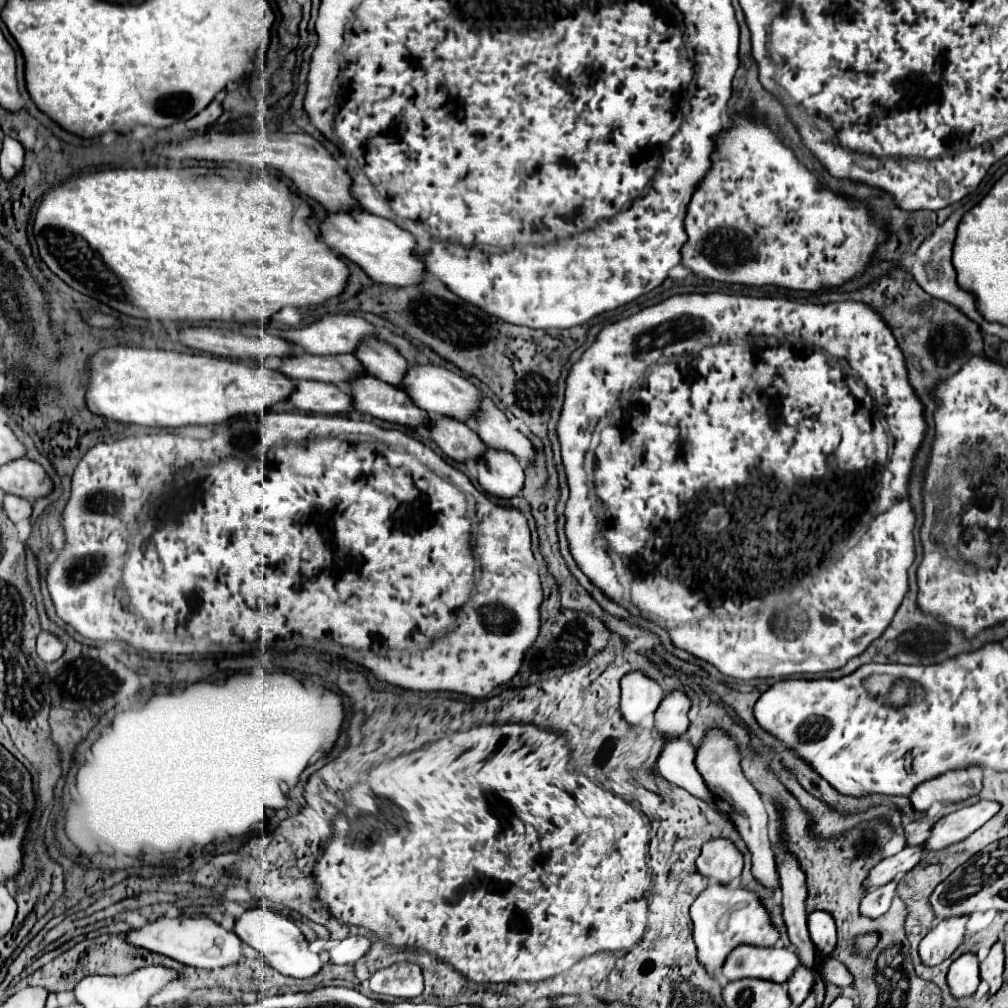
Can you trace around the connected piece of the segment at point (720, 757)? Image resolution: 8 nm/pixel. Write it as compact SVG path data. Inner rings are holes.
M719 727L707 729L703 741L699 743L697 755L695 755L695 767L697 767L699 775L703 777L707 789L717 797L715 807L737 825L737 831L741 833L743 841L747 843L751 855L753 855L755 879L763 887L771 887L777 891L779 877L775 877L775 849L771 849L771 837L769 837L769 829L767 829L767 805L741 771L739 741Z

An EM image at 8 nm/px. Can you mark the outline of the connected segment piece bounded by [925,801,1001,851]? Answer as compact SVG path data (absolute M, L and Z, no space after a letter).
M979 801L977 805L961 807L949 815L945 815L937 825L931 829L931 837L927 839L927 849L943 849L957 841L963 841L973 831L977 831L983 823L987 823L997 811L1001 803L997 801Z

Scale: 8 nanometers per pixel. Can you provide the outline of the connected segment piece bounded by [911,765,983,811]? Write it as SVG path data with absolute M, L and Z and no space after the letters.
M971 765L965 769L947 771L925 781L911 793L911 803L917 811L927 811L935 801L961 801L981 791L983 767Z

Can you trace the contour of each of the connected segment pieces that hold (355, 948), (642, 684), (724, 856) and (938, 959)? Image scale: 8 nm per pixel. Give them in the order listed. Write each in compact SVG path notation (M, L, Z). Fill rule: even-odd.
M351 935L347 939L343 939L339 945L329 949L329 961L337 963L337 965L345 965L345 963L355 963L359 961L363 955L367 955L367 951L371 949L371 941L363 935Z
M629 671L621 679L621 713L623 717L637 725L645 717L653 715L659 707L659 697L663 697L661 685L647 677L643 671Z
M711 839L703 845L701 855L697 857L697 869L719 883L729 883L741 875L743 853L729 839Z
M967 915L947 917L941 919L935 927L931 927L927 937L919 945L919 955L925 965L943 963L963 943L967 919Z

